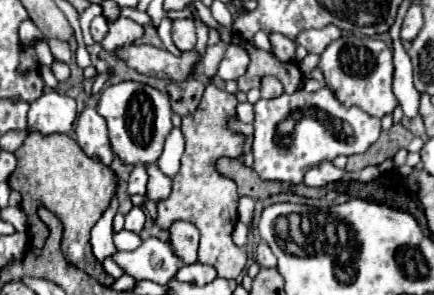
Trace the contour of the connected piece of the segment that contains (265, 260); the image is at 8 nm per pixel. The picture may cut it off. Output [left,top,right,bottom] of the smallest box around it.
[256,242,276,268]

